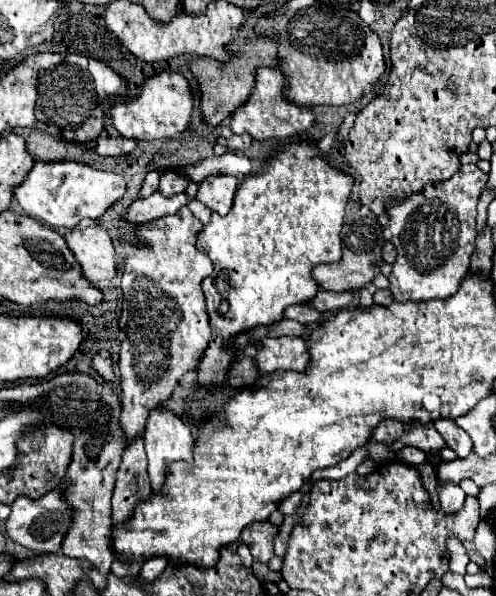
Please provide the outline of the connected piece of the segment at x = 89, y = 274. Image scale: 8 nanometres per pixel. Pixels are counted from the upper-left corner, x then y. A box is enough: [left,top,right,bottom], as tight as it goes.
[64,224,118,282]

